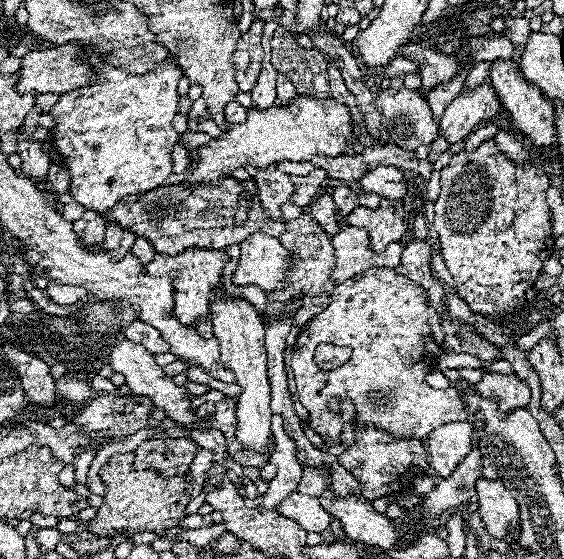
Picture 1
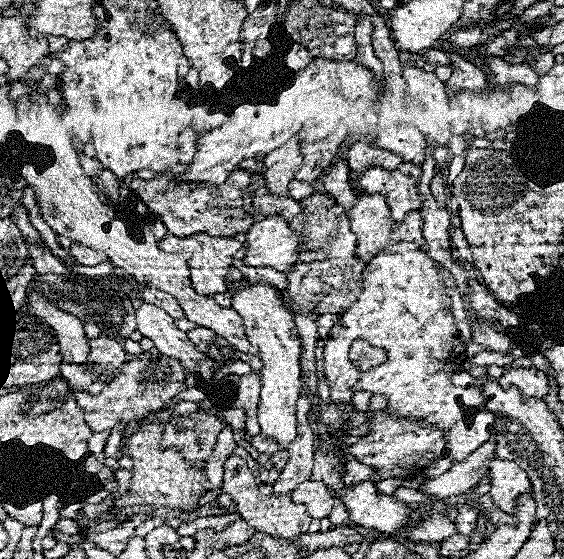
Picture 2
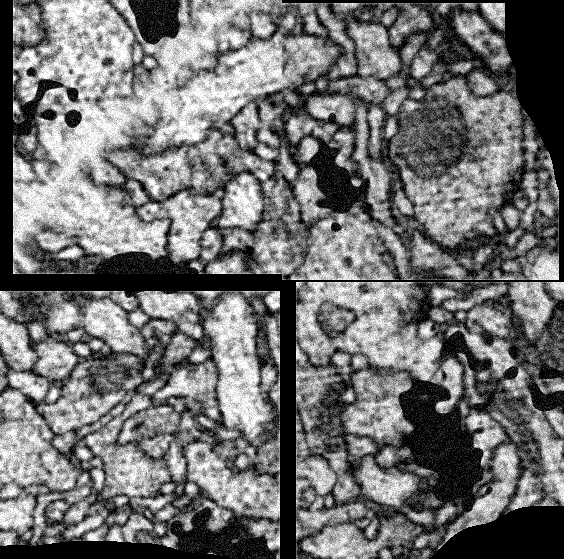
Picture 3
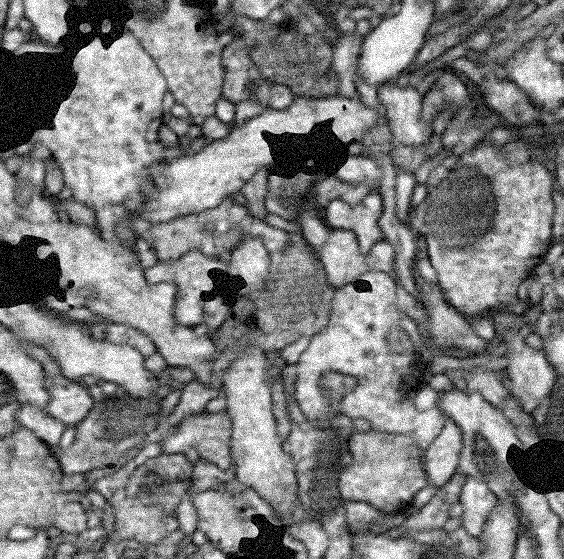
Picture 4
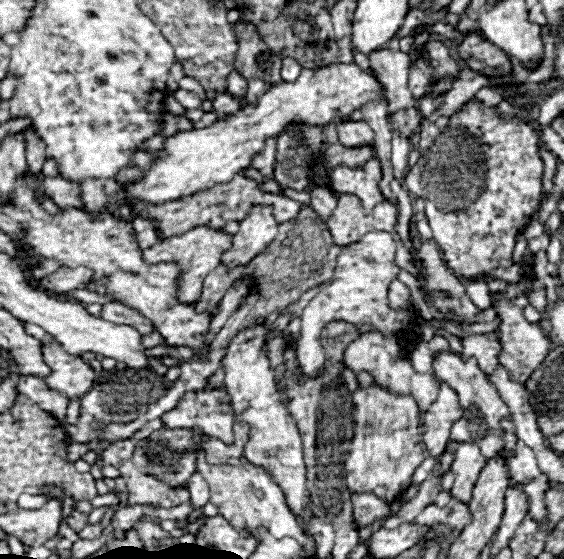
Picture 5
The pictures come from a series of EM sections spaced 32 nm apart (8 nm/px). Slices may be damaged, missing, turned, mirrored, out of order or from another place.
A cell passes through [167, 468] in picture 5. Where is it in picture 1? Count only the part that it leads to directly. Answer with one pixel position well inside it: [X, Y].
[173, 455]

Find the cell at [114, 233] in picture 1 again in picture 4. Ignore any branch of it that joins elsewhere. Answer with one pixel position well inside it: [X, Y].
[111, 219]

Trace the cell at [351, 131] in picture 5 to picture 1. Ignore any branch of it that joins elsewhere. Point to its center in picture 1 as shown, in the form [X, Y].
[387, 181]

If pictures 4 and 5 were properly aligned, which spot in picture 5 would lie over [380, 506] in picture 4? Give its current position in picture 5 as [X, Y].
[381, 496]

